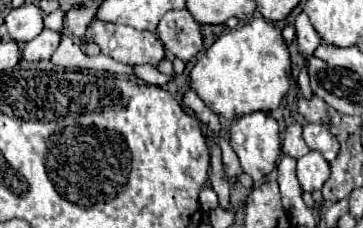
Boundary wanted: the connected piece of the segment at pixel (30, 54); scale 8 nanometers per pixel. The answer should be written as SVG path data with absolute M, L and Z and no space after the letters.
M42 30L34 40L26 42L22 50L22 58L28 62L38 62L38 60L50 60L52 54L56 52L60 44L60 34L54 30Z

